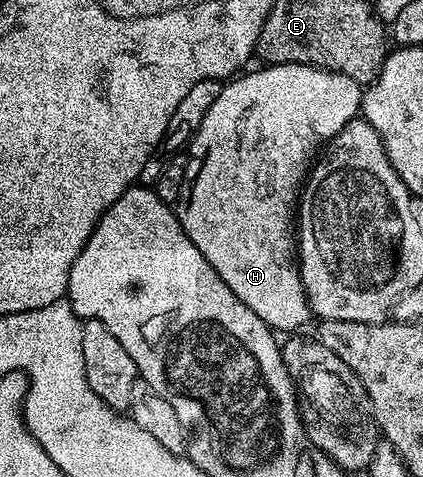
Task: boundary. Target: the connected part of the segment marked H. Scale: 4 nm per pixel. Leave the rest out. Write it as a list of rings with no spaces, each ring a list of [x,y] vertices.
[[[280,62],[262,68],[232,77],[220,89],[217,100],[209,104],[205,120],[189,142],[177,226],[197,244],[197,252],[209,260],[217,276],[233,288],[237,300],[253,308],[272,331],[295,332],[313,318],[297,265],[297,195],[321,147],[360,113],[363,90],[349,76],[319,66]]]

